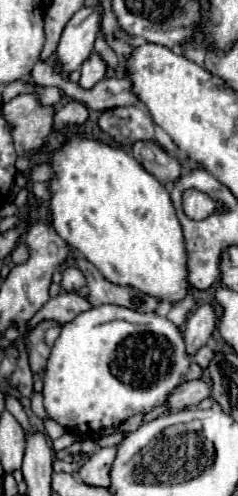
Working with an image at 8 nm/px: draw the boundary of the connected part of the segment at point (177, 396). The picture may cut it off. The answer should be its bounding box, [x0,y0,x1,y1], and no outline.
[165,380,211,410]

